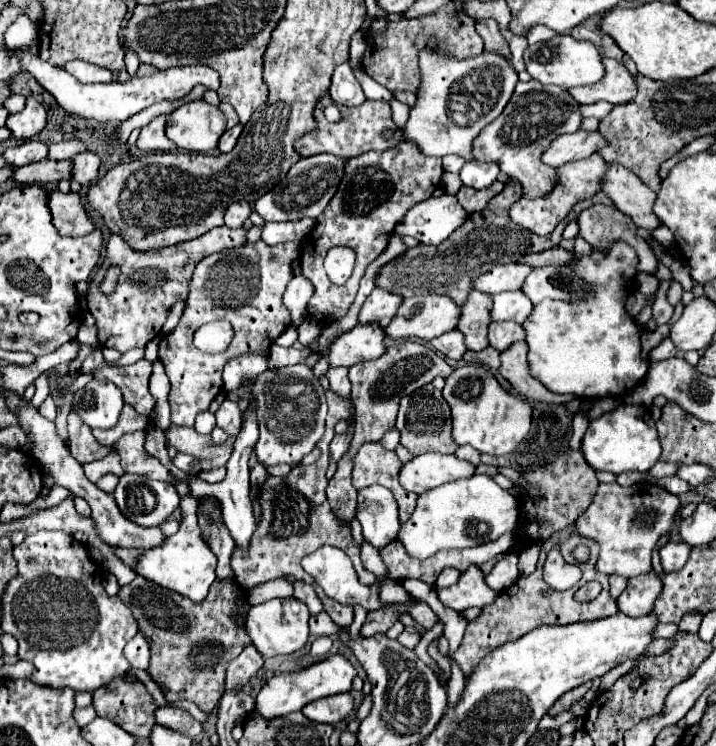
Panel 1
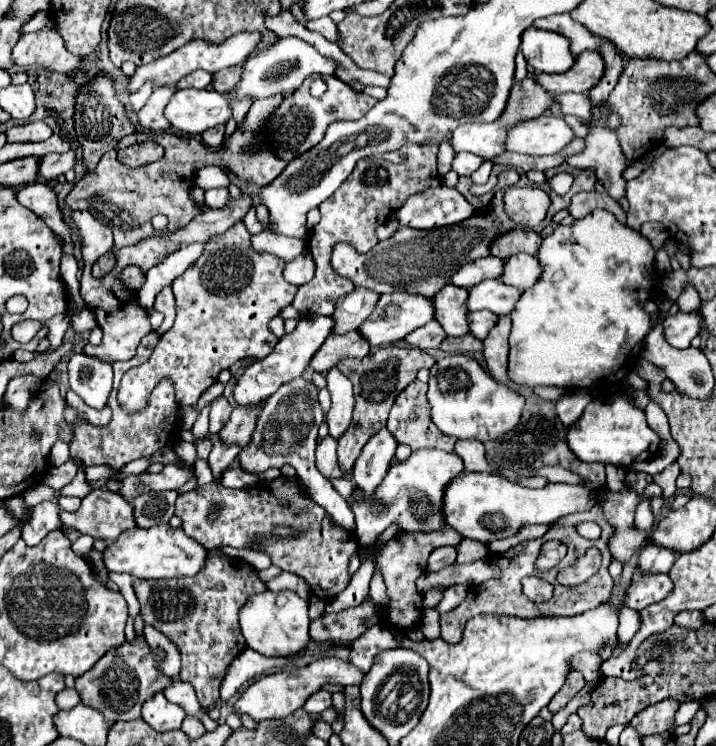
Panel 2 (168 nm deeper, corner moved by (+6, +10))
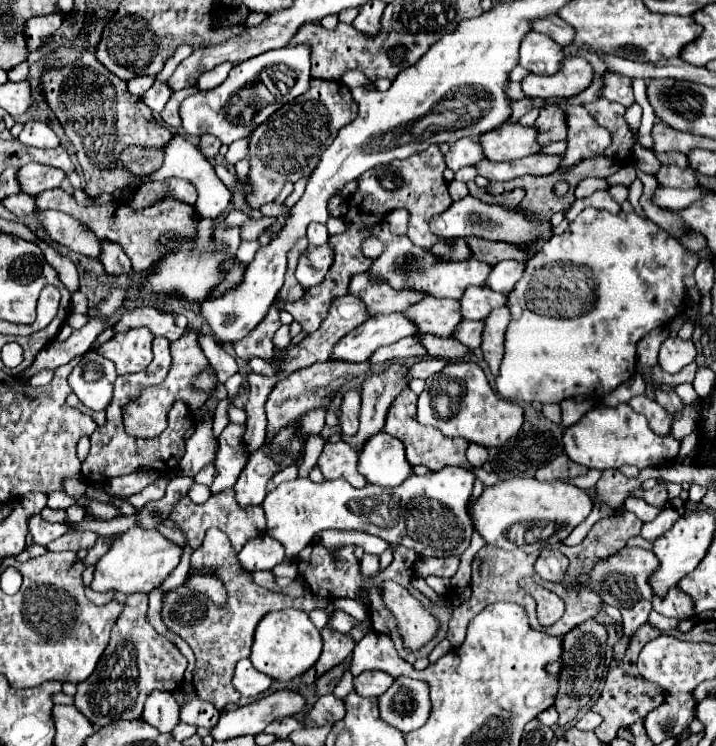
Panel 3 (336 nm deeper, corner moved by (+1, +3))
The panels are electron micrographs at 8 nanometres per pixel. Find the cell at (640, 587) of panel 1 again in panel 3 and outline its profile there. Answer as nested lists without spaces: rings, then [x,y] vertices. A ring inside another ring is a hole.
[[[671,587],[665,597],[659,597],[659,595],[653,597],[653,609],[667,617],[683,617],[683,615],[689,615],[689,611],[693,609],[693,603],[689,595],[685,595],[679,587]]]

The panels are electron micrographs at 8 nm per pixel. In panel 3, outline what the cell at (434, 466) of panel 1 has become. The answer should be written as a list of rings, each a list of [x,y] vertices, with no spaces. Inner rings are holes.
[[[449,465],[441,467],[439,471],[425,473],[421,477],[411,475],[395,489],[383,489],[377,485],[365,485],[361,489],[355,489],[343,479],[325,481],[325,483],[313,483],[309,479],[287,481],[277,485],[273,491],[269,491],[263,501],[263,509],[267,515],[267,535],[281,539],[287,551],[287,559],[295,559],[297,553],[313,541],[315,533],[323,529],[357,529],[357,531],[373,533],[389,541],[393,547],[405,545],[415,549],[423,557],[461,555],[469,547],[471,535],[473,535],[473,525],[467,513],[473,481],[475,481],[475,475],[471,471],[465,471],[461,467],[449,467]]]

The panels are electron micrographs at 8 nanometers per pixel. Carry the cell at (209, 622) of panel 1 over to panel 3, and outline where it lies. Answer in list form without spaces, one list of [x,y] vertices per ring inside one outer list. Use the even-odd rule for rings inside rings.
[[[209,529],[205,535],[203,545],[193,551],[191,555],[191,569],[213,569],[215,577],[223,581],[227,589],[227,603],[225,607],[215,605],[207,595],[191,591],[187,585],[181,585],[173,591],[167,591],[163,595],[163,609],[161,609],[161,619],[167,625],[169,631],[177,633],[183,641],[189,643],[189,647],[195,653],[197,665],[193,671],[193,687],[197,695],[221,709],[227,703],[237,703],[239,695],[231,685],[231,677],[235,671],[235,665],[239,659],[249,657],[249,649],[253,643],[253,631],[259,623],[259,619],[271,611],[281,611],[281,609],[301,609],[309,613],[311,609],[325,609],[329,605],[327,599],[321,599],[313,593],[307,593],[305,597],[293,599],[289,595],[273,593],[269,589],[259,587],[251,573],[241,569],[241,563],[237,559],[237,553],[233,551],[227,535],[221,529]]]

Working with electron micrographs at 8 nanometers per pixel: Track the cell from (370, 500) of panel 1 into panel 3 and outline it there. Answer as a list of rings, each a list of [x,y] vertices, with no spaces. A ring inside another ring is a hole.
[[[377,433],[369,443],[365,443],[357,469],[367,483],[381,487],[397,487],[411,475],[411,465],[405,459],[405,447],[401,447],[399,439],[393,439],[387,433]]]

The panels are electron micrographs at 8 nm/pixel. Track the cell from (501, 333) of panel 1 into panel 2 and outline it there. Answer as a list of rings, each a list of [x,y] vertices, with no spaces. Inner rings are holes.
[[[480,310],[480,312],[470,312],[468,314],[468,328],[470,334],[484,340],[488,336],[488,330],[492,328],[492,324],[496,324],[498,316],[488,312],[488,310]]]

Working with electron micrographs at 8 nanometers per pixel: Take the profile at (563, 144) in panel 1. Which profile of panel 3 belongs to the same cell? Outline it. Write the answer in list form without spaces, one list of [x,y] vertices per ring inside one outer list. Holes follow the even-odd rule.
[[[505,123],[497,131],[481,137],[485,157],[491,161],[515,161],[543,151],[539,143],[539,129],[535,125],[523,127],[519,123]]]

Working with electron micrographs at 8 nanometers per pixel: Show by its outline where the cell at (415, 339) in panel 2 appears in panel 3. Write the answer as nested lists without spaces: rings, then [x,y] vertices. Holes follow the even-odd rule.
[[[405,337],[389,347],[381,347],[381,351],[375,351],[371,363],[383,363],[383,361],[407,359],[407,357],[425,357],[425,355],[427,351],[417,337]]]

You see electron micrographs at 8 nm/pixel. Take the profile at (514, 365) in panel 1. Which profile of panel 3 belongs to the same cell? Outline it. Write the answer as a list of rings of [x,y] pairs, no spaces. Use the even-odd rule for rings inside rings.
[[[499,307],[497,311],[493,311],[493,315],[489,315],[489,319],[485,319],[485,331],[483,331],[483,355],[485,361],[489,363],[491,373],[497,377],[499,375],[499,365],[503,359],[503,351],[505,351],[505,331],[507,325],[511,321],[511,313],[507,307]]]

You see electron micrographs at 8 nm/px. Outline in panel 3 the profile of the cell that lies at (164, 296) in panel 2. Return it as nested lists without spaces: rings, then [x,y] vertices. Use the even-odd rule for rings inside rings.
[[[101,241],[99,261],[103,263],[107,275],[113,275],[113,277],[119,277],[119,275],[131,271],[131,261],[129,261],[129,257],[127,257],[127,255],[121,251],[121,247],[115,245],[115,243],[105,243],[105,241]]]

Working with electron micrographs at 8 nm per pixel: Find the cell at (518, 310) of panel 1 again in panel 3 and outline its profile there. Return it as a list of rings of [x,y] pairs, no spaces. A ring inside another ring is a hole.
[[[485,285],[469,287],[461,297],[463,319],[471,319],[471,321],[483,321],[493,309],[505,307],[505,305],[507,305],[507,295],[491,291]]]

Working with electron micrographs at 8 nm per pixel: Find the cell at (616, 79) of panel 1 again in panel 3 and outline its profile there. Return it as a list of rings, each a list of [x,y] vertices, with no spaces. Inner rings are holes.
[[[569,57],[559,75],[535,75],[529,73],[523,81],[523,93],[527,97],[543,97],[543,99],[551,99],[551,97],[561,97],[561,99],[569,99],[579,95],[581,91],[585,91],[591,81],[595,77],[593,65],[585,59],[585,57]]]

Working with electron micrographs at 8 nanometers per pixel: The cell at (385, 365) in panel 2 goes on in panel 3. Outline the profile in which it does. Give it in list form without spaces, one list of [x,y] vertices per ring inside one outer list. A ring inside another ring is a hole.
[[[391,363],[381,373],[367,375],[361,385],[359,431],[353,437],[341,437],[341,439],[349,443],[355,451],[361,451],[369,437],[383,431],[391,403],[407,387],[409,387],[409,369],[401,363]]]

